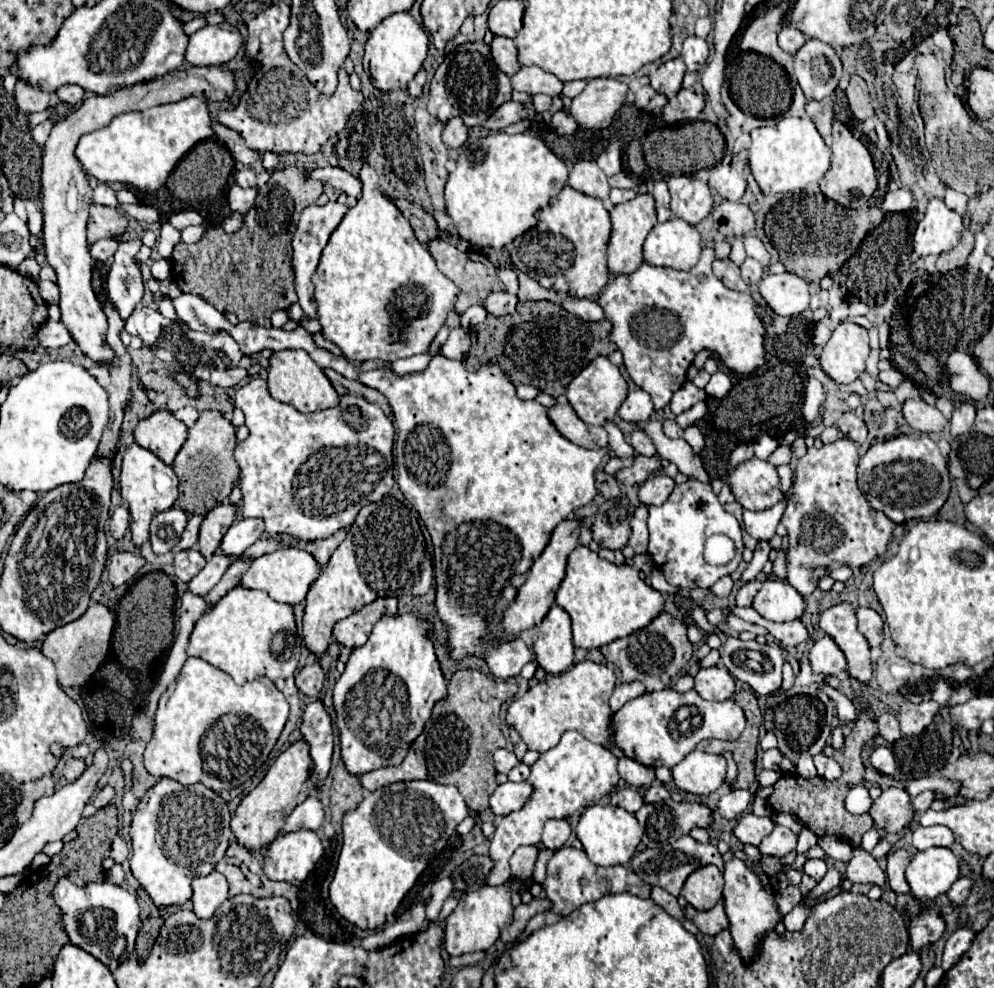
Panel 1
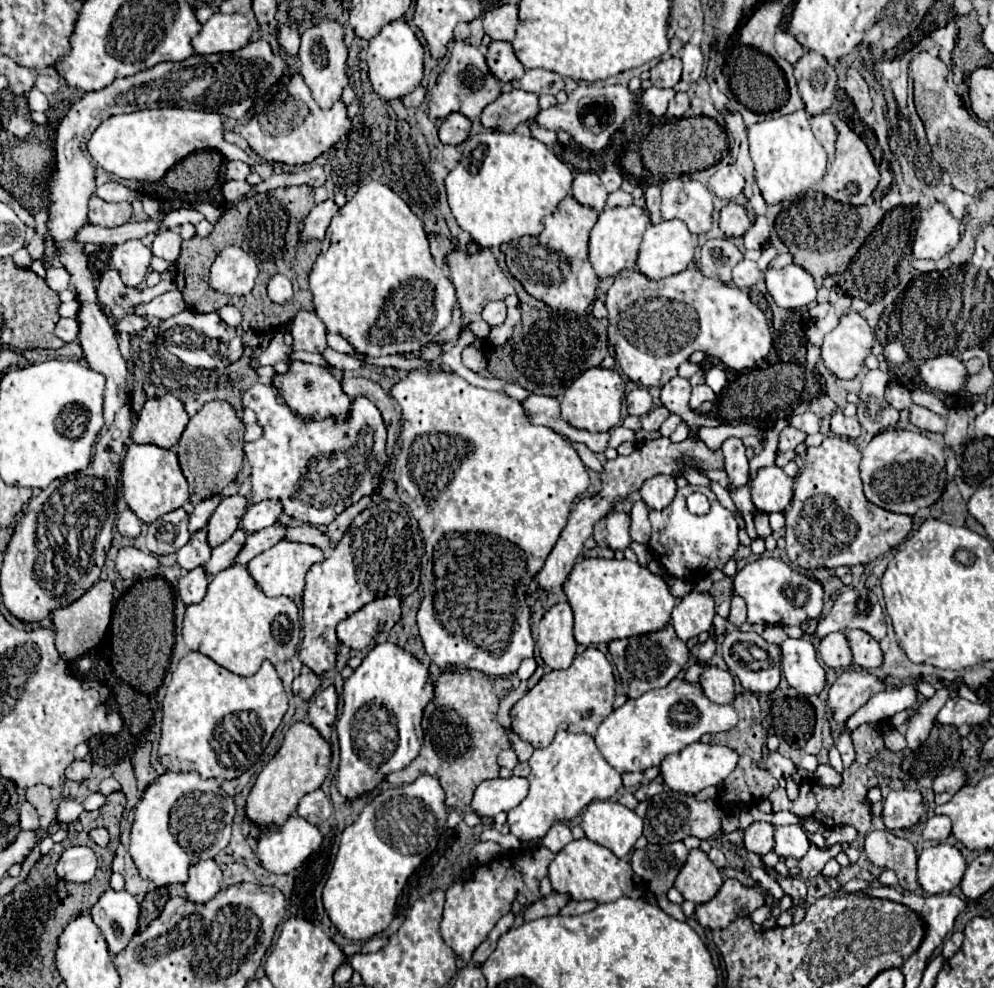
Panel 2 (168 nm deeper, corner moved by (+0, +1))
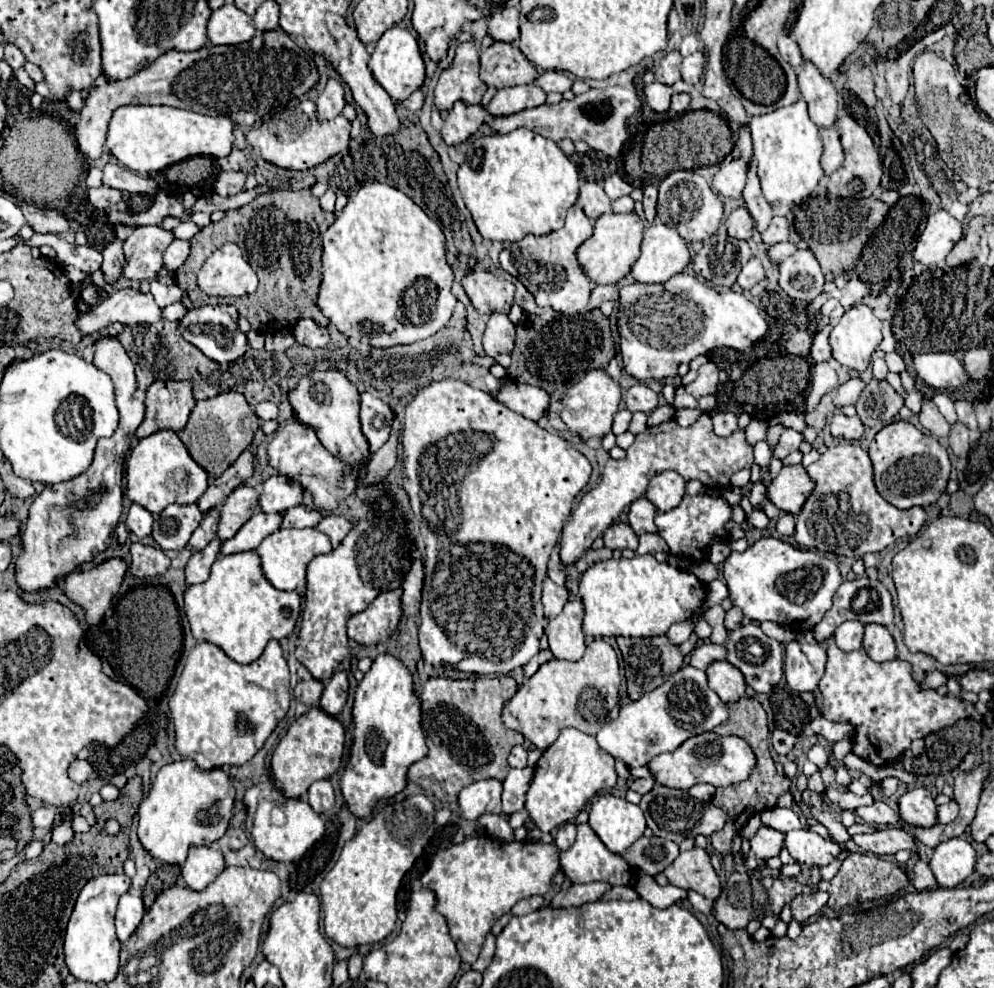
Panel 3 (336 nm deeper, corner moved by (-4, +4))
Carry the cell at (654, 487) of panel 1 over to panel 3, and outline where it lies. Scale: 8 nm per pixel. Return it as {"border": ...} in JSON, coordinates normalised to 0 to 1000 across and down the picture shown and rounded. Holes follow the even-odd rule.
{"border":[[[666,477],[654,485],[650,503],[662,517],[674,517],[684,511],[688,501],[688,485],[680,477]]]}

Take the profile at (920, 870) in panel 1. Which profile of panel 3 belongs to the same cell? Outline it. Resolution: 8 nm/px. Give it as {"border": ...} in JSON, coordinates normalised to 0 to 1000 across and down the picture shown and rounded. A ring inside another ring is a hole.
{"border":[[[956,849],[940,859],[936,880],[946,898],[964,898],[982,876],[982,863],[972,849]]]}

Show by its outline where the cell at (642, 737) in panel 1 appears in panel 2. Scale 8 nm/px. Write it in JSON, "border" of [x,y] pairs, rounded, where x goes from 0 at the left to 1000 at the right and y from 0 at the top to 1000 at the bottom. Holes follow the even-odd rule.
{"border":[[[678,686],[672,694],[662,696],[662,698],[654,698],[640,709],[634,706],[626,717],[618,719],[602,735],[598,749],[600,749],[600,755],[602,755],[604,763],[608,765],[608,769],[616,777],[620,777],[620,781],[624,781],[624,783],[648,781],[654,775],[662,775],[672,763],[680,763],[680,761],[688,759],[692,753],[702,751],[710,741],[730,741],[730,739],[736,739],[740,735],[740,731],[742,731],[742,723],[734,713],[728,713],[728,715],[718,713],[708,704],[706,694],[702,690],[694,692],[688,686]]]}

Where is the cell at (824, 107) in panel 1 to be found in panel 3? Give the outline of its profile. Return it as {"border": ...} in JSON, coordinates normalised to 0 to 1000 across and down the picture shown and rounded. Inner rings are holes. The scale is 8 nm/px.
{"border":[[[825,129],[825,137],[829,143],[829,157],[827,157],[827,169],[831,173],[831,177],[835,177],[839,171],[843,171],[849,163],[849,153],[845,147],[845,137],[843,137],[843,129]]]}

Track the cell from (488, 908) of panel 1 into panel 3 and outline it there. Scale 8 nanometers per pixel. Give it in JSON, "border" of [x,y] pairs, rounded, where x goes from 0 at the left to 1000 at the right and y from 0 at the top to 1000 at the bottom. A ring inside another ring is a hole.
{"border":[[[493,845],[471,847],[467,853],[437,865],[433,880],[423,892],[429,900],[439,904],[439,922],[449,928],[465,973],[477,975],[481,971],[489,944],[523,910],[547,907],[553,902],[555,888],[563,882],[561,865],[563,861],[557,853],[501,851]]]}

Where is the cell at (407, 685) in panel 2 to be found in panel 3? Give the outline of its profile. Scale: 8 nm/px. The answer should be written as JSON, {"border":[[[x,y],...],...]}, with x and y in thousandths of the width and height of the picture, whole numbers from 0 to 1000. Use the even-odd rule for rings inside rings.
{"border":[[[384,661],[376,667],[370,681],[366,681],[366,687],[360,691],[356,701],[356,716],[354,716],[354,760],[352,770],[346,778],[346,784],[342,788],[342,799],[346,805],[346,811],[350,813],[350,819],[358,827],[368,827],[374,823],[374,817],[382,809],[396,807],[408,797],[408,780],[414,772],[423,770],[431,758],[427,752],[427,740],[425,740],[425,720],[423,720],[423,707],[416,697],[416,685],[412,677],[396,663]]]}

